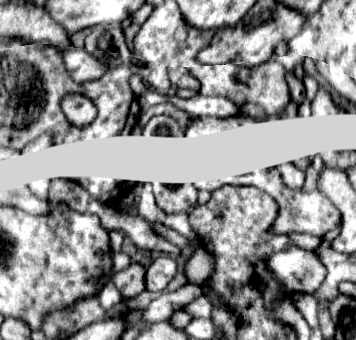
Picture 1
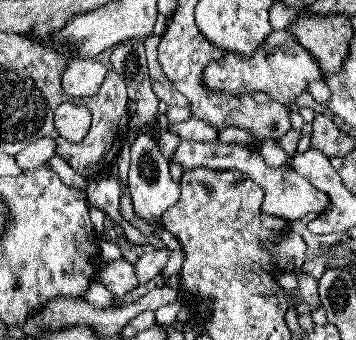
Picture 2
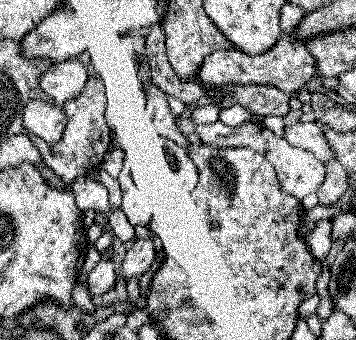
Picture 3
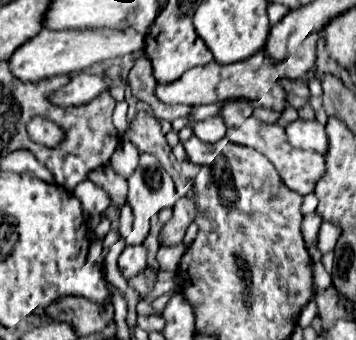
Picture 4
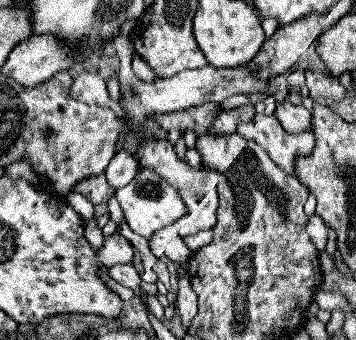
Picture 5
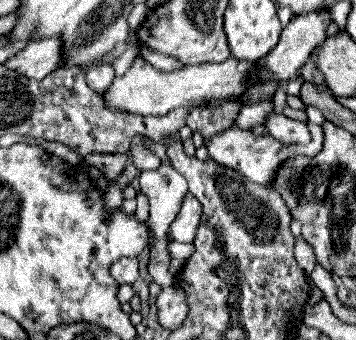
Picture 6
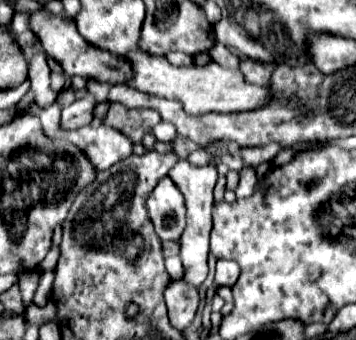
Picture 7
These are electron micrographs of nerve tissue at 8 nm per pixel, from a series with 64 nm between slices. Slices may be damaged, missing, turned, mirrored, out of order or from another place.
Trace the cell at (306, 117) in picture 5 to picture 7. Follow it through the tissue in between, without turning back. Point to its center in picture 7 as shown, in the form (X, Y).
(79, 115)

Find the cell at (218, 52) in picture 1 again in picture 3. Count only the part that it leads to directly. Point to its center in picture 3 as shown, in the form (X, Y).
(286, 68)

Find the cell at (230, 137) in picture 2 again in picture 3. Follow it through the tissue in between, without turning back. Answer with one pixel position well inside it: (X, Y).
(237, 114)

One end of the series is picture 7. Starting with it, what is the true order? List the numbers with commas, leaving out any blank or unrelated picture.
7, 6, 5, 4, 3, 2, 1

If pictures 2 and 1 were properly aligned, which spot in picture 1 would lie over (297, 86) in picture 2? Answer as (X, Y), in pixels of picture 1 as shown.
(270, 48)

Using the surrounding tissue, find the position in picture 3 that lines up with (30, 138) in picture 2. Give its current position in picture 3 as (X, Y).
(1, 137)

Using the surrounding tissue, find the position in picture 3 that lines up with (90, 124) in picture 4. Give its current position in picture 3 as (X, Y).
(82, 118)

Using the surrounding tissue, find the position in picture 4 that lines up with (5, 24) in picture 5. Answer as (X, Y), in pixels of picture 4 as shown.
(6, 19)

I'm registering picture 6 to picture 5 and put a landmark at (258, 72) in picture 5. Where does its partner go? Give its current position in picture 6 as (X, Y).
(276, 67)

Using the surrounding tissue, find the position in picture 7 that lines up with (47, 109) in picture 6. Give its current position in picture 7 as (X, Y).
(309, 109)

